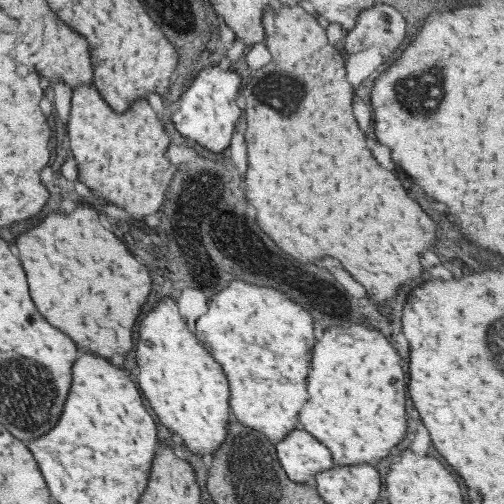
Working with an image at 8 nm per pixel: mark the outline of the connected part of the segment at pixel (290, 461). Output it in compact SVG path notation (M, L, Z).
M297 427L290 431L286 439L280 440L275 444L278 461L292 482L306 483L310 482L319 472L330 470L334 466L331 452L326 446L318 442L318 439L306 433L306 431Z

